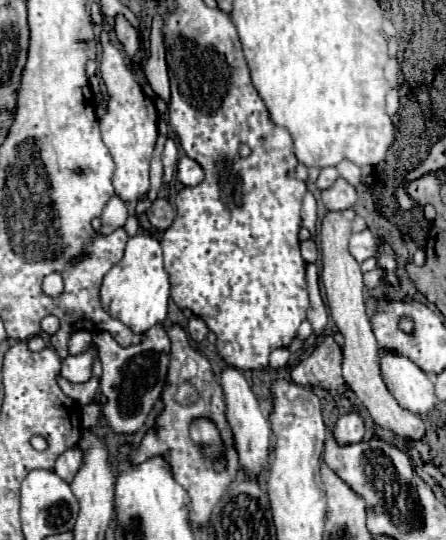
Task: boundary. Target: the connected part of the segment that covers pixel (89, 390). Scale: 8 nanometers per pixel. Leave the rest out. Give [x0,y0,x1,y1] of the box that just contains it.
[59,360,101,404]

